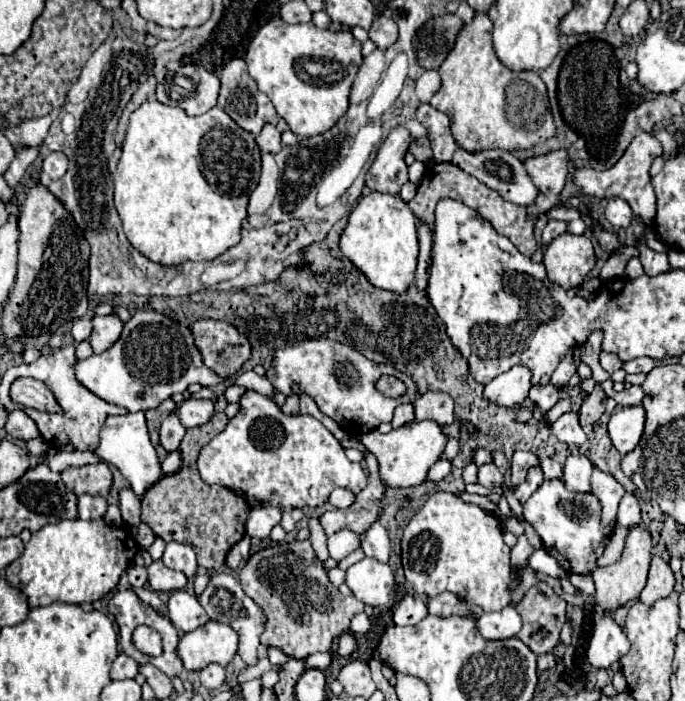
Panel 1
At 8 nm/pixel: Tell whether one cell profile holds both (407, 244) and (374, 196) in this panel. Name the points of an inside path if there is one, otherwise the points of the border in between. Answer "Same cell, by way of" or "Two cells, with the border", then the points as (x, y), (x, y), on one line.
Same cell, by way of (387, 222)

